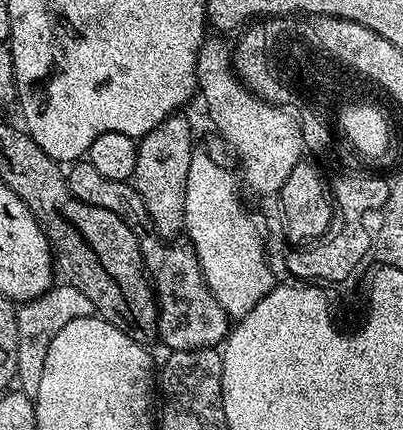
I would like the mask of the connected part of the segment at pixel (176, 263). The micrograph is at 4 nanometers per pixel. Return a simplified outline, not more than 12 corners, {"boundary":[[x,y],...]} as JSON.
{"boundary":[[139,233],[176,353],[218,346],[229,318],[190,243]]}

